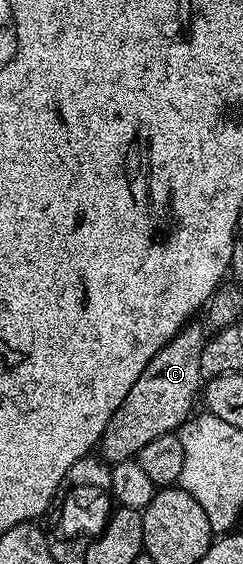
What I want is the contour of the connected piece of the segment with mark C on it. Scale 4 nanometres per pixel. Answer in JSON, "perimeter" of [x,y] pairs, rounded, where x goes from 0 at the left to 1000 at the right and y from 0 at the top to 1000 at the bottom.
{"perimeter":[[[807,576],[753,578],[642,626],[634,638],[601,645],[584,667],[551,674],[551,688],[519,695],[519,709],[494,713],[486,730],[453,738],[453,752],[436,752],[403,785],[432,821],[560,812],[576,798],[617,787],[617,780],[737,764],[741,754],[774,746],[794,732],[790,718],[815,713],[831,699],[831,617],[848,605],[848,585],[835,576]]]}

